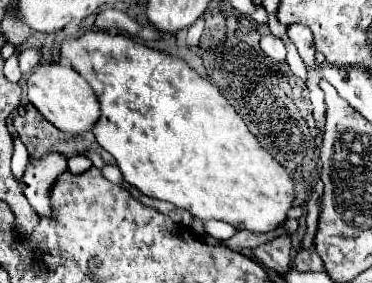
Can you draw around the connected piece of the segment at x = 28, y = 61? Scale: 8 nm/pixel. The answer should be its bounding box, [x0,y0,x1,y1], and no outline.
[18,50,40,74]

